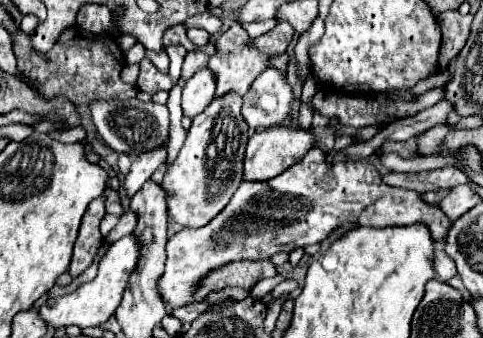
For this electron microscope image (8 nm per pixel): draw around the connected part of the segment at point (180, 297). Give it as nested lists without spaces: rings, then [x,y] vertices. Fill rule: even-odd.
[[[312,148],[276,178],[264,182],[242,180],[228,206],[206,226],[184,228],[174,234],[166,244],[166,268],[156,288],[166,308],[176,310],[194,302],[194,294],[212,270],[238,260],[264,260],[276,252],[290,254],[294,248],[318,244],[346,220],[376,228],[424,222],[436,242],[446,240],[452,228],[452,220],[438,206],[424,202],[414,190],[384,184],[380,172],[370,162],[344,160],[328,168],[326,152]]]

